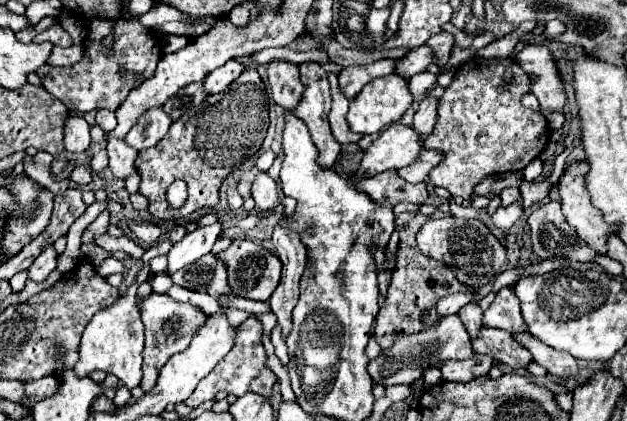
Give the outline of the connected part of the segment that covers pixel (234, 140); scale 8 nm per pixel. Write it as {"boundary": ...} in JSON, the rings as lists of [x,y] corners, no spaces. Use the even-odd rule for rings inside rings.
{"boundary":[[[246,68],[224,92],[210,94],[196,112],[188,112],[188,116],[174,120],[160,144],[138,152],[136,168],[142,178],[140,192],[150,202],[148,212],[158,220],[170,220],[186,218],[196,210],[216,206],[222,180],[260,150],[266,130],[266,88],[256,68]],[[174,180],[184,180],[188,184],[188,198],[180,208],[170,208],[166,200],[166,190]]]}

